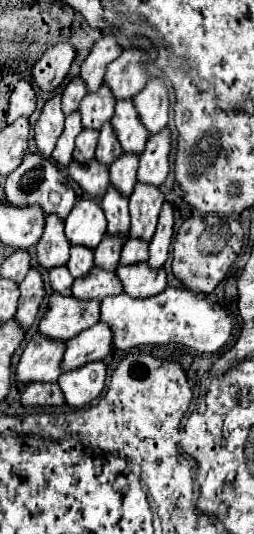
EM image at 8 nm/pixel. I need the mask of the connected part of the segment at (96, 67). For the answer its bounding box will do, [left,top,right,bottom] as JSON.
[81,34,121,94]

